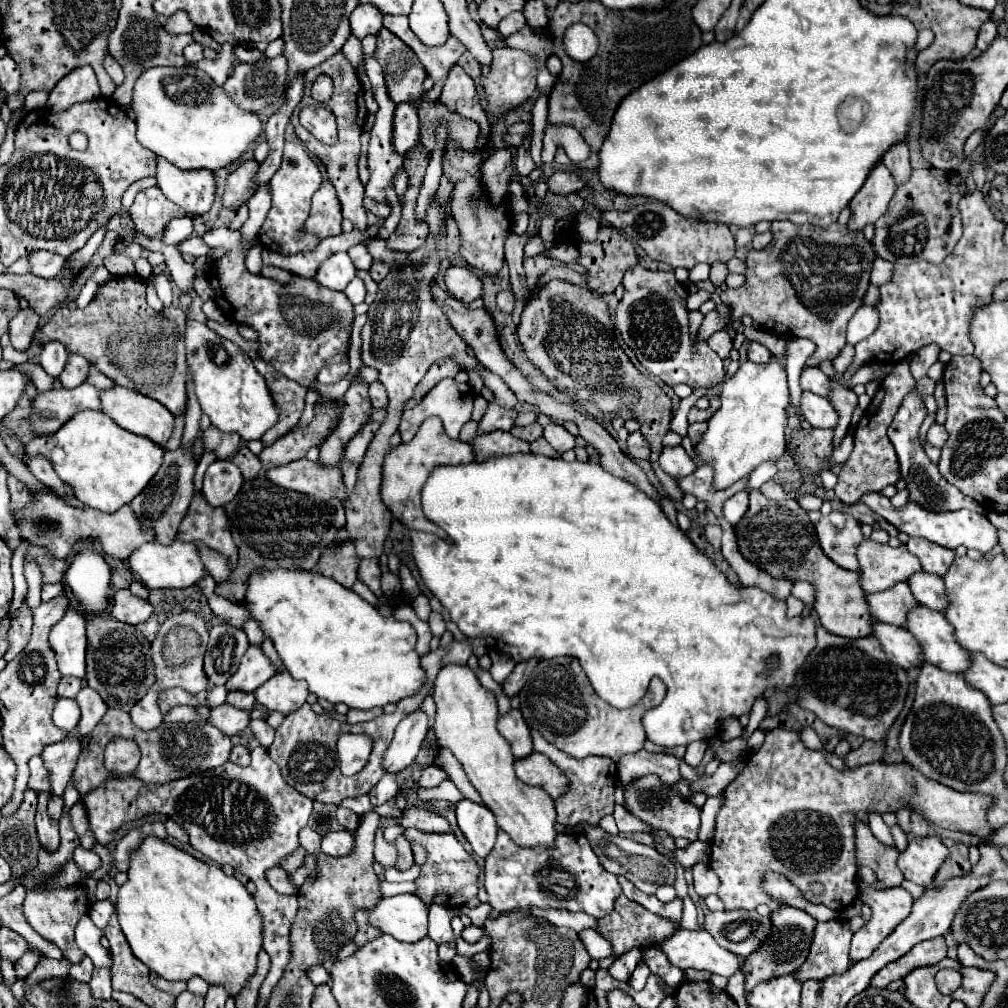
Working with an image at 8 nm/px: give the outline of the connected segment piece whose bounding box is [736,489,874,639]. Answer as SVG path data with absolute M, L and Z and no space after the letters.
M756 489L750 495L746 515L736 525L736 535L742 555L756 567L774 577L784 577L790 581L804 579L814 585L816 613L826 631L848 639L872 635L874 619L868 613L868 601L864 601L866 593L860 589L860 575L838 567L824 555L808 513L794 499L772 501L764 497L760 489Z

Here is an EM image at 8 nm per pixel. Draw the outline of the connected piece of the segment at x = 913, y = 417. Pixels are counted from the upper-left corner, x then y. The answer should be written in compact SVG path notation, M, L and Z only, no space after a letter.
M922 377L918 381L918 385L914 387L914 391L904 399L900 411L896 413L892 425L888 427L888 437L896 449L898 455L898 463L900 463L900 475L906 481L906 489L910 493L910 501L916 501L918 505L924 505L924 509L932 509L932 511L956 511L956 509L974 509L978 513L984 513L984 507L980 507L976 501L972 501L970 497L962 495L954 485L950 485L948 481L944 481L944 477L938 471L938 465L934 465L928 455L924 453L924 447L920 443L920 425L924 421L924 417L928 415L924 403L922 403L922 395L932 395L934 393L936 383L930 377Z

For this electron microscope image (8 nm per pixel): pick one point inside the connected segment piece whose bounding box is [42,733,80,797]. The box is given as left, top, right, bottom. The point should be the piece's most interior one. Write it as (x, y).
(60, 758)

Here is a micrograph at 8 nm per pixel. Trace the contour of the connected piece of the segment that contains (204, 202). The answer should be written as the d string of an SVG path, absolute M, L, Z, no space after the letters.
M160 157L156 179L162 193L188 213L204 215L216 199L216 175L212 171L184 171Z

